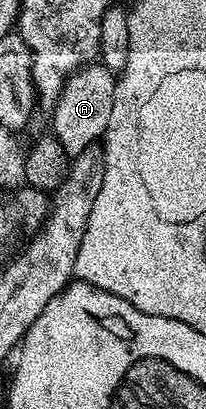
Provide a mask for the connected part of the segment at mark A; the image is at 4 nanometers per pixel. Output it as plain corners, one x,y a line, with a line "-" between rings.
90,63
78,69
66,81
63,91
57,96
51,109
53,112
51,133
70,158
78,157
84,149
98,144
104,138
105,128
113,110
114,88
114,74
100,63

